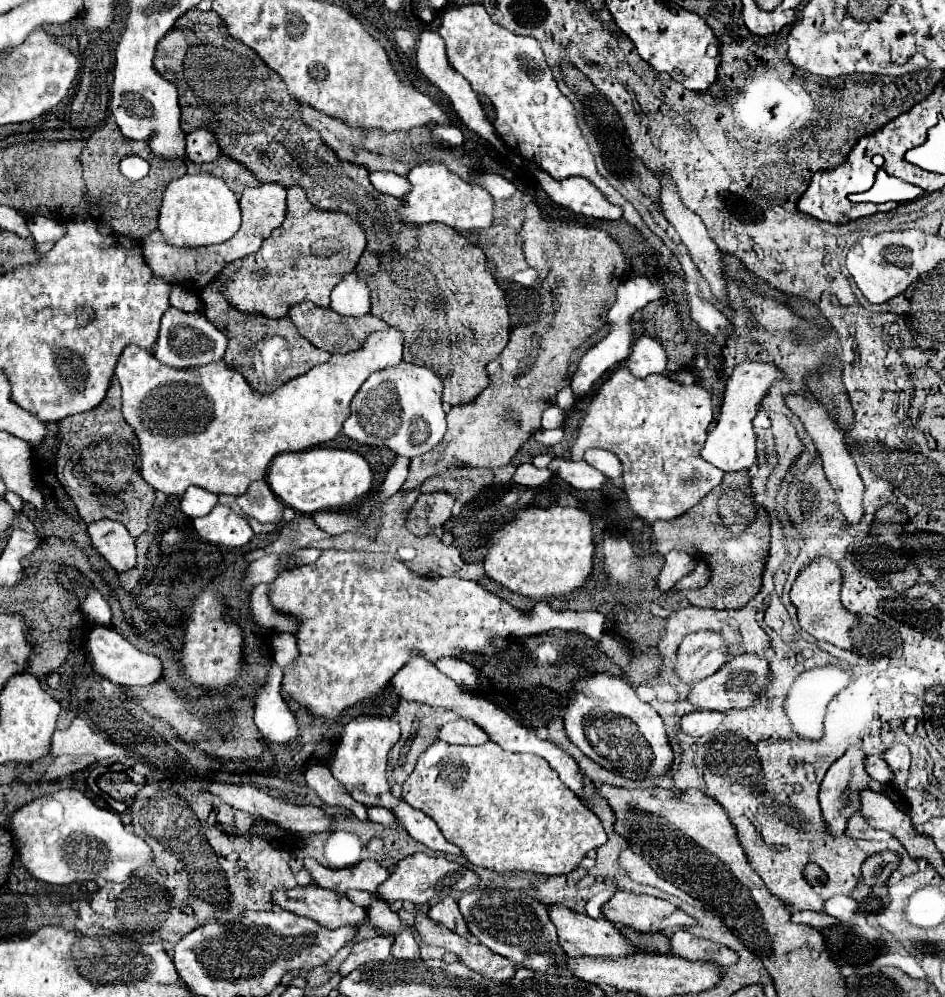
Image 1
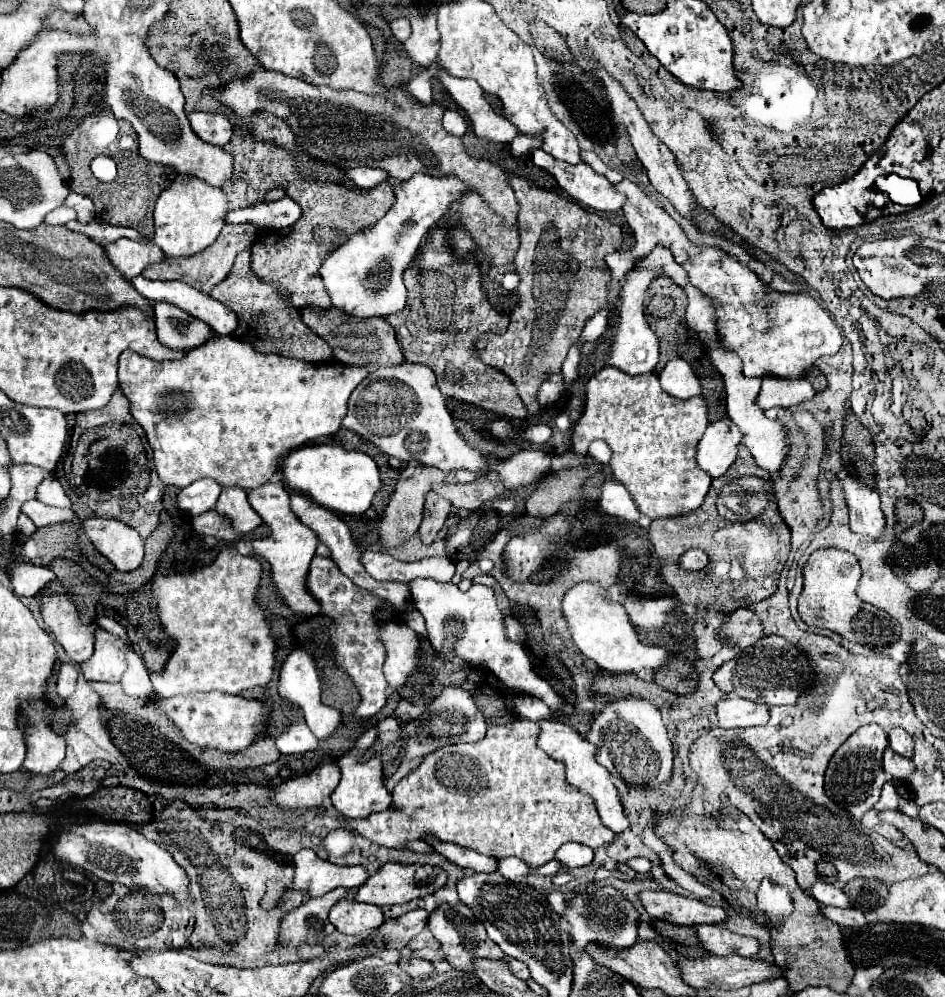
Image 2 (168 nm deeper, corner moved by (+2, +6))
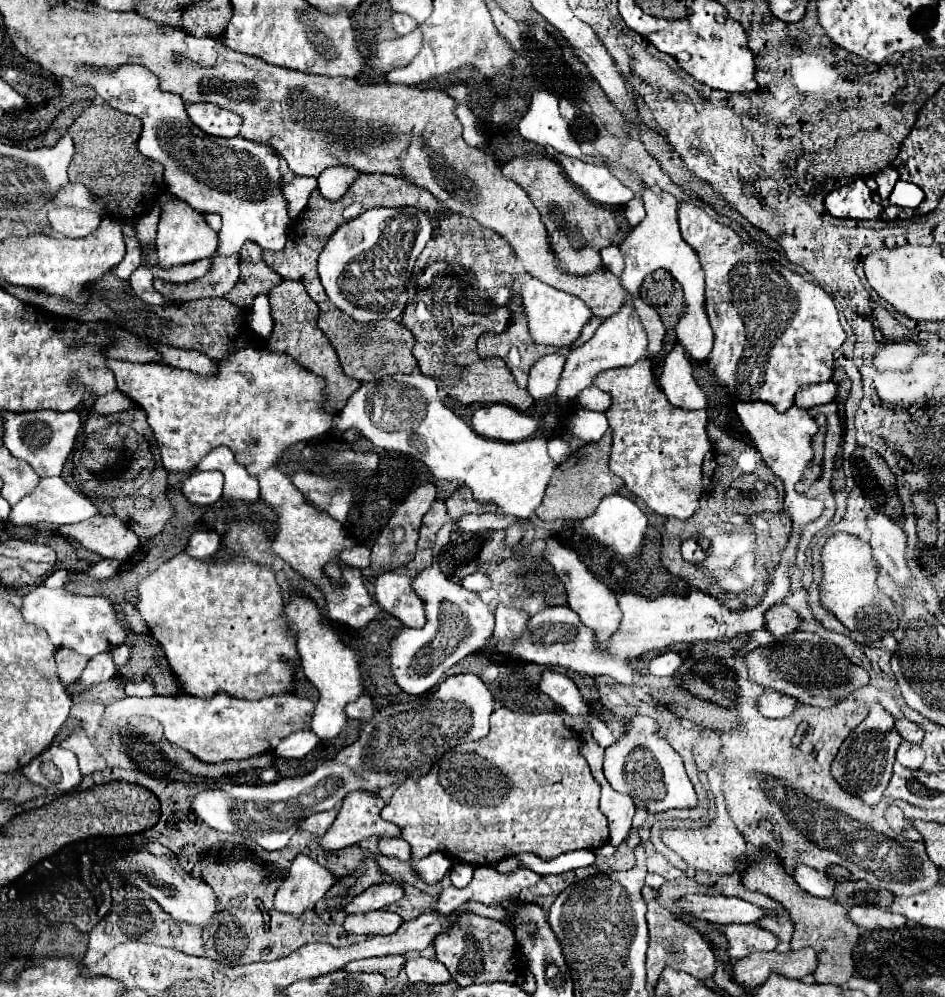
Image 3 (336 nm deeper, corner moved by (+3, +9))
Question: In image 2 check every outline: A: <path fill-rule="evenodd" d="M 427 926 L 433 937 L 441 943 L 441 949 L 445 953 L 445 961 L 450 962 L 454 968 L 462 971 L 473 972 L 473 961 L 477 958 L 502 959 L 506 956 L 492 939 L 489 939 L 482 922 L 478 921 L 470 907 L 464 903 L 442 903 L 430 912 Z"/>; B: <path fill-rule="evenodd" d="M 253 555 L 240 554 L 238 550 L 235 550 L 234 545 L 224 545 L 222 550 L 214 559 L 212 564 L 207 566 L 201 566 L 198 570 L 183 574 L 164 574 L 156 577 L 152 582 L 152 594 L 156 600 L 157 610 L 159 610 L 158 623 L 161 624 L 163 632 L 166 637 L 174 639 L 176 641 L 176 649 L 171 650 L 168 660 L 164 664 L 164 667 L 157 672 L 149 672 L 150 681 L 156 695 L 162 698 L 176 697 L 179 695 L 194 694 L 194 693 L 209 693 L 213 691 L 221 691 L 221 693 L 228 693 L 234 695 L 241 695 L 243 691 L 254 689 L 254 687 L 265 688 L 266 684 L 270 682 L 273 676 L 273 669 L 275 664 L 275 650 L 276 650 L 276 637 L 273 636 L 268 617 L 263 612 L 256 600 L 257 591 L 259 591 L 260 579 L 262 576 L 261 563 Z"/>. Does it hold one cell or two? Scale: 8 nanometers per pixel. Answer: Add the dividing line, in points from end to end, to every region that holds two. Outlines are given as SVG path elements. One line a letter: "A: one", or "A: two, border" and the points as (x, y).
A: one
B: one

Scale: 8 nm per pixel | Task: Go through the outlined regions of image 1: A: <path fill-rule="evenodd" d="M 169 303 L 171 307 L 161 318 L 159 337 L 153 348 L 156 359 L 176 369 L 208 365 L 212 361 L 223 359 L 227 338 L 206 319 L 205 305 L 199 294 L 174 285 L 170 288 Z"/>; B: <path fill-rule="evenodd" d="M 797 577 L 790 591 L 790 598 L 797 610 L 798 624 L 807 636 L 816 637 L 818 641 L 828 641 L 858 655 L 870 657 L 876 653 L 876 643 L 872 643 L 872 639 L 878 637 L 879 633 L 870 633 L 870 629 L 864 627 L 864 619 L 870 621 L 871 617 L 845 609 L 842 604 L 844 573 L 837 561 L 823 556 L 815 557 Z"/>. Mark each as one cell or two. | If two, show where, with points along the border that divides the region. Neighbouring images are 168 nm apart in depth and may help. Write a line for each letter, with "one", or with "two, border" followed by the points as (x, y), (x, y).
A: two, border (171, 307), (180, 308), (187, 312), (204, 314)
B: one

